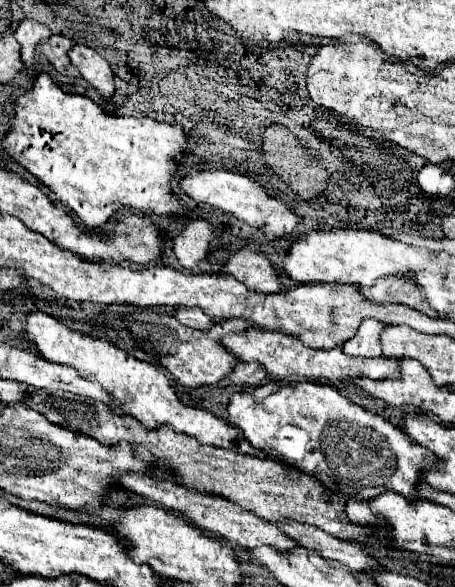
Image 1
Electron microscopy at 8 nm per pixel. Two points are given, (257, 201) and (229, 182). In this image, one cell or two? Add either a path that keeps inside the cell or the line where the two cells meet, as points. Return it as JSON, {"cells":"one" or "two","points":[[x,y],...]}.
{"cells":"one","points":[[246,188]]}

